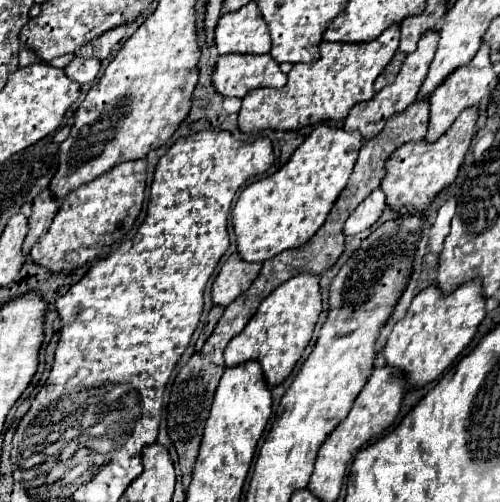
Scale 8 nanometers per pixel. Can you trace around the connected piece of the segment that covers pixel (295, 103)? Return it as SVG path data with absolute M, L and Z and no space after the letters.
M392 24L370 42L322 42L322 56L308 64L294 64L284 88L258 88L242 98L238 126L242 132L264 128L298 130L322 120L344 120L348 110L374 96L374 80L392 60L400 44L400 26Z

